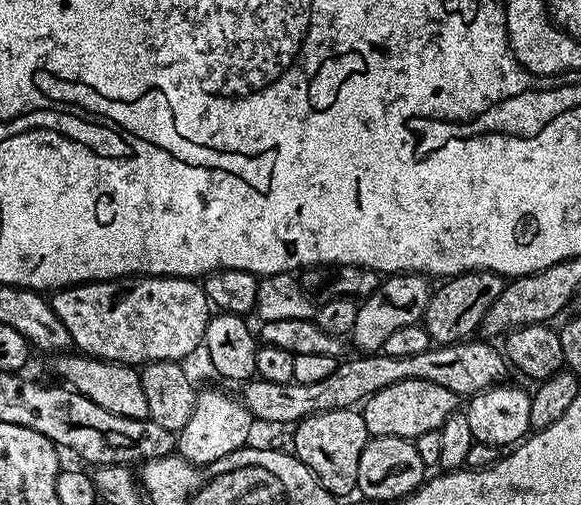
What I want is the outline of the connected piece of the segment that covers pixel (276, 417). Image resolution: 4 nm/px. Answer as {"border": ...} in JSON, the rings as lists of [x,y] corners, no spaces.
{"border":[[[465,340],[456,342],[452,346],[433,345],[420,355],[390,356],[379,352],[363,353],[361,356],[356,356],[358,358],[345,357],[336,365],[330,376],[314,383],[291,381],[286,384],[270,384],[270,380],[256,378],[243,383],[242,401],[253,419],[295,424],[312,414],[321,414],[324,410],[359,407],[382,388],[411,378],[442,384],[442,388],[450,388],[458,396],[481,394],[488,387],[501,385],[507,379],[504,377],[507,376],[508,370],[510,371],[510,363],[497,347],[496,350],[492,347],[495,345],[491,341],[476,341]]]}

